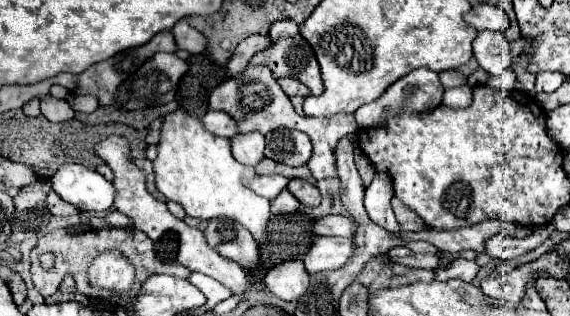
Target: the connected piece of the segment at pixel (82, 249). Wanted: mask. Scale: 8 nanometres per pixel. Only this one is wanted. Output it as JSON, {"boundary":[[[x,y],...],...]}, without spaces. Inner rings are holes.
{"boundary":[[[55,229],[51,233],[47,233],[45,237],[39,239],[37,247],[31,251],[31,279],[33,279],[33,285],[35,289],[43,295],[43,297],[49,297],[53,295],[63,277],[65,275],[73,275],[75,277],[75,283],[77,283],[77,289],[87,295],[87,297],[101,297],[101,289],[99,287],[91,287],[87,283],[87,267],[91,263],[91,259],[107,249],[117,249],[117,251],[123,251],[123,255],[133,263],[135,267],[135,283],[131,287],[129,293],[137,293],[137,285],[141,285],[147,277],[155,275],[155,273],[167,273],[167,275],[175,275],[175,277],[187,277],[191,271],[179,263],[161,263],[157,257],[155,257],[155,251],[153,251],[153,241],[143,235],[143,231],[137,231],[137,229],[99,229],[99,231],[87,231],[87,233],[81,233],[81,235],[69,235],[65,229]],[[51,251],[55,255],[55,265],[51,269],[43,269],[41,263],[39,263],[39,257],[43,253]]]}

